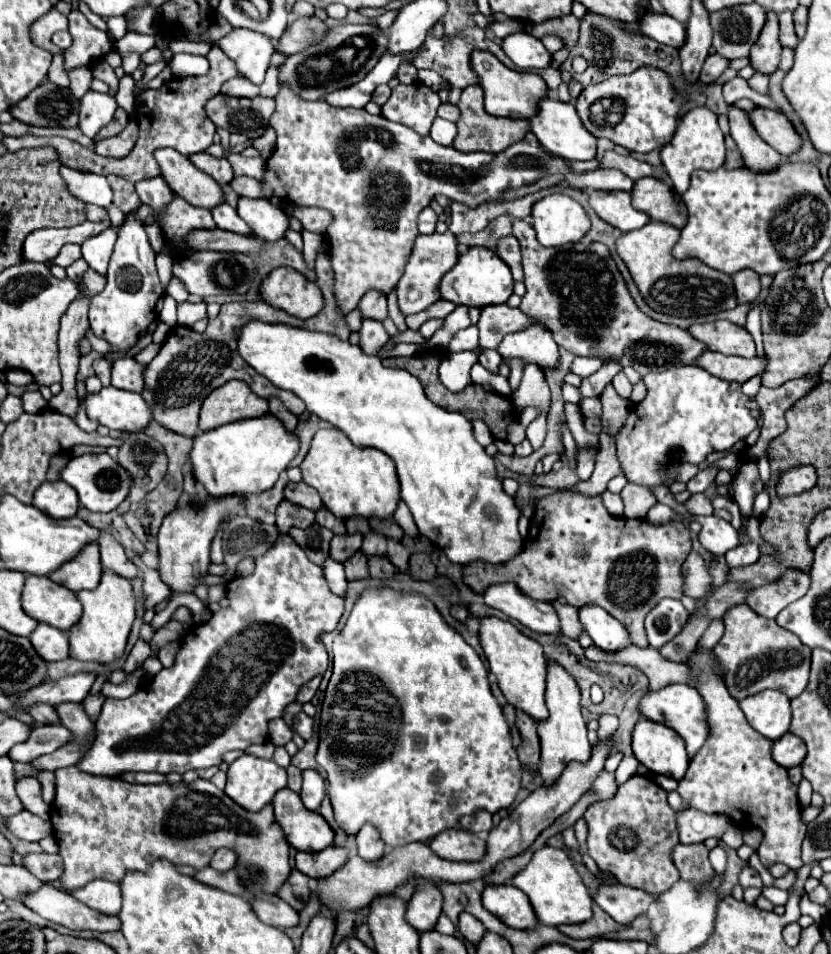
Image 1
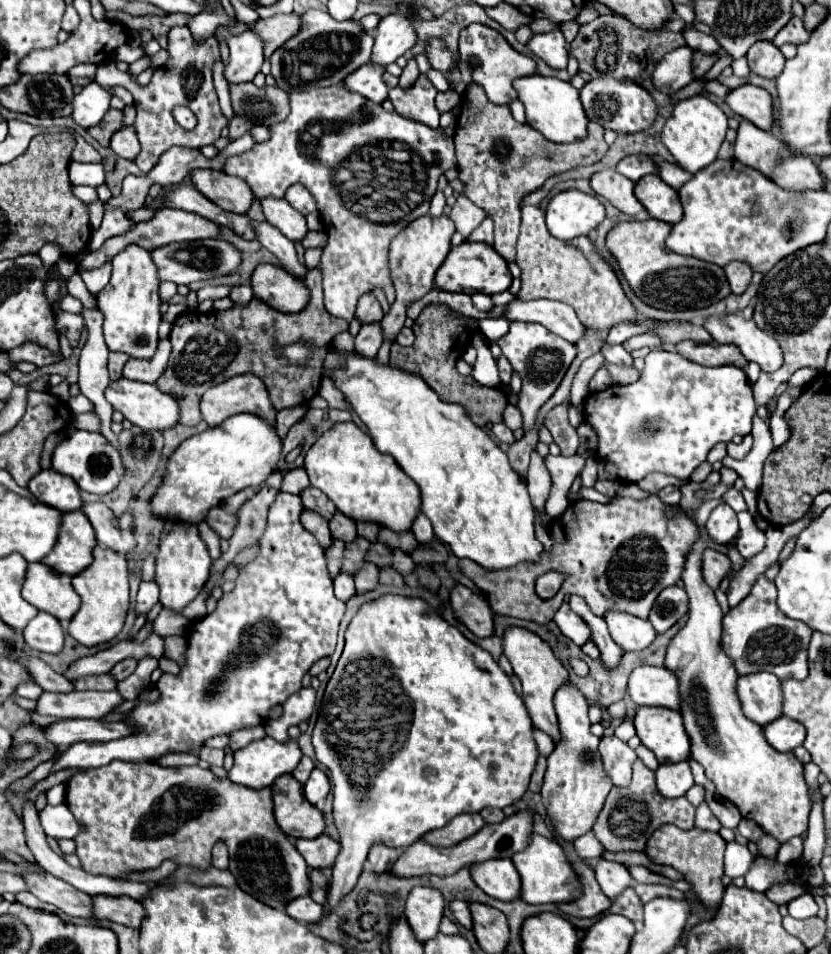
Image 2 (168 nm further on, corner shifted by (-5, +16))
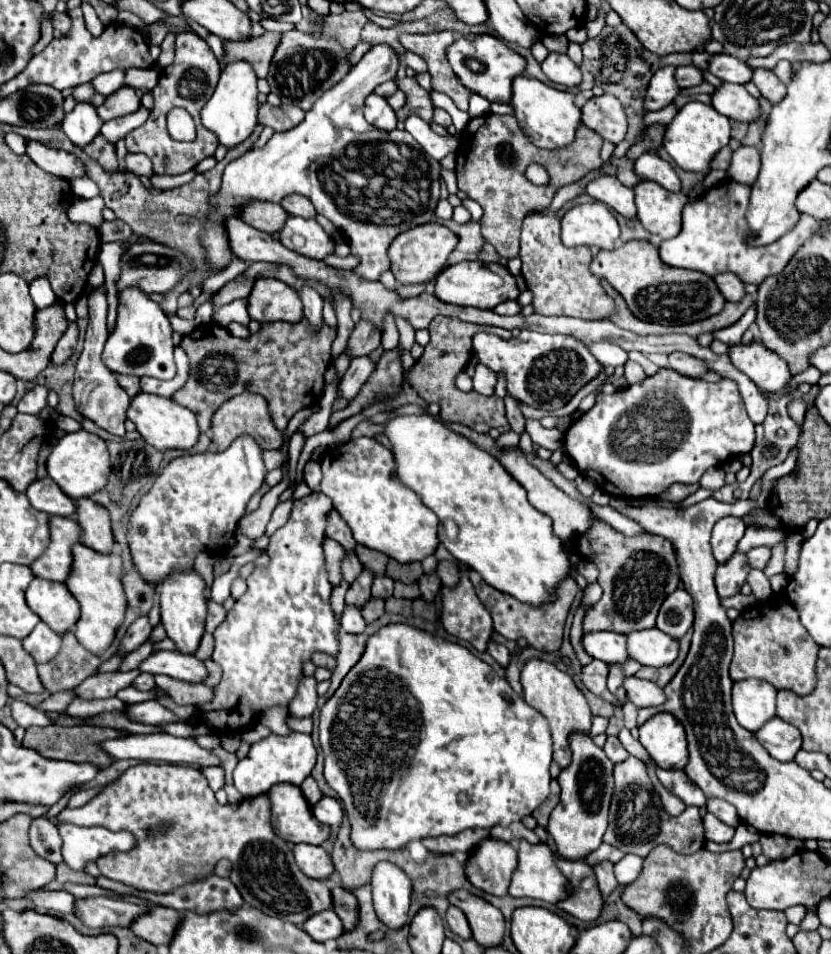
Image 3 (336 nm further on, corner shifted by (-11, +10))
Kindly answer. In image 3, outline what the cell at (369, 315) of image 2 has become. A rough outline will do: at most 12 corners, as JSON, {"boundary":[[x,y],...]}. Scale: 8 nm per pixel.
{"boundary":[[360,320],[344,352],[350,358],[368,356],[382,340],[370,322]]}

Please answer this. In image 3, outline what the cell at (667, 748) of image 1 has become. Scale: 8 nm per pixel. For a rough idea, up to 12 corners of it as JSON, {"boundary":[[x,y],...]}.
{"boundary":[[668,712],[640,726],[640,744],[664,770],[688,762],[684,726]]}

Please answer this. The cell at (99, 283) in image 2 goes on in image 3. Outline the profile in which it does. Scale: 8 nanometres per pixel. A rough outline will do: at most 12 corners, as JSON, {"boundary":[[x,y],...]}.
{"boundary":[[88,296],[76,410],[125,437],[130,396],[102,362],[106,296]]}

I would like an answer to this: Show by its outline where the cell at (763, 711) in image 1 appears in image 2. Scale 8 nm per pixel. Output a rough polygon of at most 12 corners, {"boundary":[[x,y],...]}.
{"boundary":[[770,674],[740,676],[744,714],[760,726],[782,716],[782,684]]}

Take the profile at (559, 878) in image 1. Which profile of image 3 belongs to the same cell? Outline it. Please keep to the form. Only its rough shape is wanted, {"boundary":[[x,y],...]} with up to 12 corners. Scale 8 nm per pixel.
{"boundary":[[518,840],[508,894],[556,904],[570,882],[546,844]]}

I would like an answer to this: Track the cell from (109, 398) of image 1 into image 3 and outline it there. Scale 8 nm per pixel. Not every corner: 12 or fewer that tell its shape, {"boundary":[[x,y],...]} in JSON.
{"boundary":[[138,394],[128,418],[160,452],[190,450],[196,416],[170,398]]}

